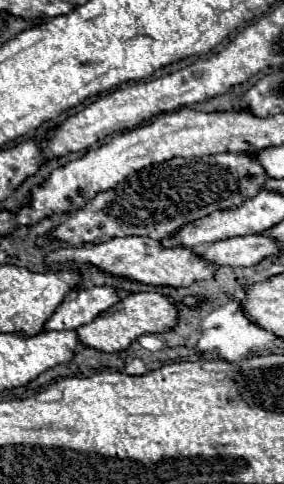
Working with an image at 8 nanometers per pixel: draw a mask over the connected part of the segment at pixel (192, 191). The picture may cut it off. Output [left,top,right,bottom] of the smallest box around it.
[37,153,267,245]

